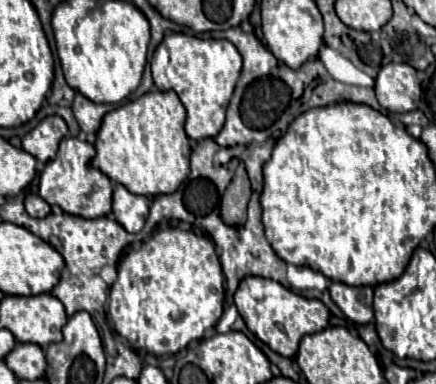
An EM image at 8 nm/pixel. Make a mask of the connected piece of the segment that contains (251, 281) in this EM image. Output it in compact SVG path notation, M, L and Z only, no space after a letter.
M250 276L250 278L242 280L234 294L234 302L236 302L236 308L238 308L240 316L244 318L248 330L258 340L268 344L274 352L278 352L280 356L286 356L286 358L296 356L302 336L328 328L328 310L322 302L298 296L292 290L284 288L280 282L274 282L268 278Z

